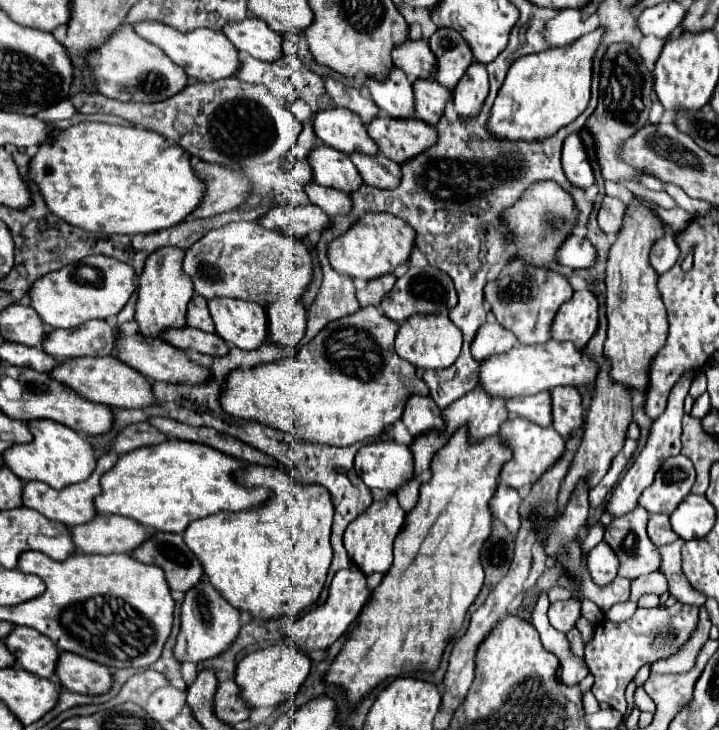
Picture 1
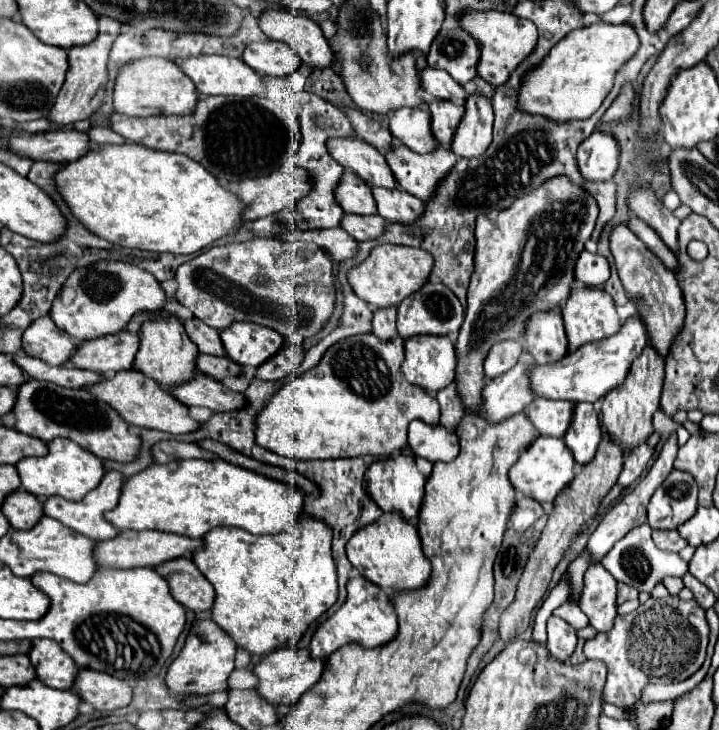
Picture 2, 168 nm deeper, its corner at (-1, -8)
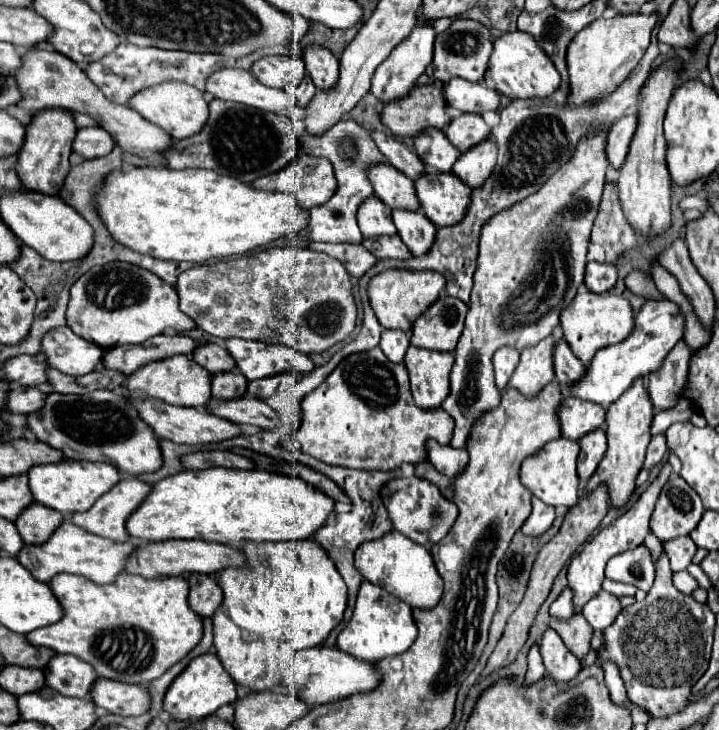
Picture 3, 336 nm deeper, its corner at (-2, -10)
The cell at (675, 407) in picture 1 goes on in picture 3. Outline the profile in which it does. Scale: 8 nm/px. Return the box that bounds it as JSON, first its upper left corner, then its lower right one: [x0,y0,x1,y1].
[568,462,672,612]

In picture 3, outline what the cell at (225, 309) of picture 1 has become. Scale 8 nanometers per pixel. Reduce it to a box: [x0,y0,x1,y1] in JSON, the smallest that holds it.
[226,338,314,378]

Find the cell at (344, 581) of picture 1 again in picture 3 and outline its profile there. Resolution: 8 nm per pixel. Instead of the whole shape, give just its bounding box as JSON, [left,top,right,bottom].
[336,580,418,662]

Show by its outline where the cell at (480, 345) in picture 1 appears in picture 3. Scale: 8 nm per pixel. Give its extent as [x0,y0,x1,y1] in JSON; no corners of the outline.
[492,346,520,390]

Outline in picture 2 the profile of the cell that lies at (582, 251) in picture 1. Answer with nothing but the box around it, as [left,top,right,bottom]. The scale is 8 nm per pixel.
[575,250,609,286]

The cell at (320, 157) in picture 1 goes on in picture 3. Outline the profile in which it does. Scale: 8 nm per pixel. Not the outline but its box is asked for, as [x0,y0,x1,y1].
[356,196,396,238]

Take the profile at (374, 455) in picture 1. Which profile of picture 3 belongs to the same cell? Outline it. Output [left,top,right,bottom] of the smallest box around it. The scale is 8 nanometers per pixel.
[382,476,458,546]

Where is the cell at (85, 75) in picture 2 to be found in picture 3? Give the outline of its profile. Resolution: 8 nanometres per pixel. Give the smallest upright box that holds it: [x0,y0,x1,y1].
[16,110,76,196]

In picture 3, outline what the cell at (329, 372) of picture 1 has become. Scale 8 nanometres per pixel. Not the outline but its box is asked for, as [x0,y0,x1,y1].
[294,346,454,470]

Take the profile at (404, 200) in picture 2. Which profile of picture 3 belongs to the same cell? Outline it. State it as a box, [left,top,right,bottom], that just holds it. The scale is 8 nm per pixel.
[392,210,436,256]

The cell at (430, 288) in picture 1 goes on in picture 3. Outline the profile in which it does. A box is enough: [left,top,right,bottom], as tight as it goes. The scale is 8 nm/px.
[410,294,468,352]

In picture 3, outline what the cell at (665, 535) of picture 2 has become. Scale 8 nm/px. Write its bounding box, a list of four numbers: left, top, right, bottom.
[662,536,696,572]

